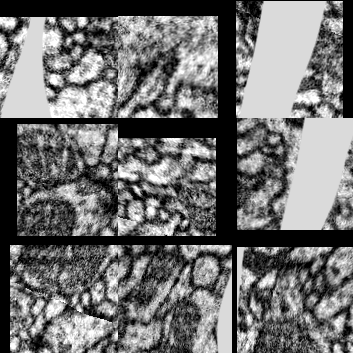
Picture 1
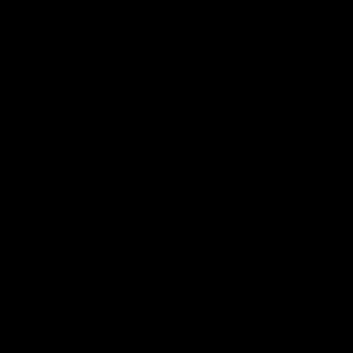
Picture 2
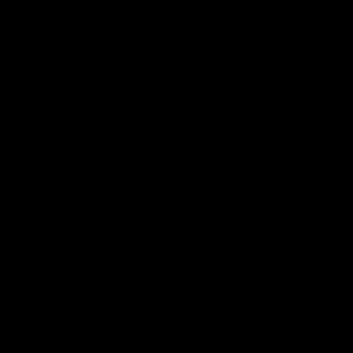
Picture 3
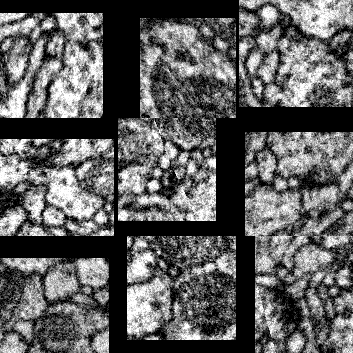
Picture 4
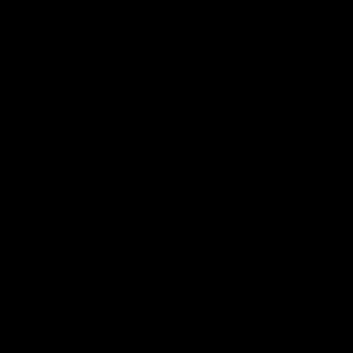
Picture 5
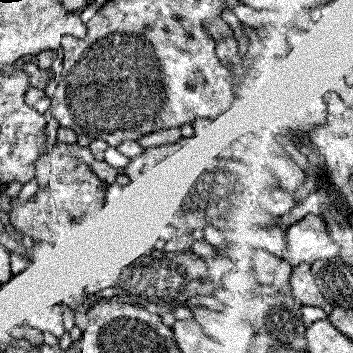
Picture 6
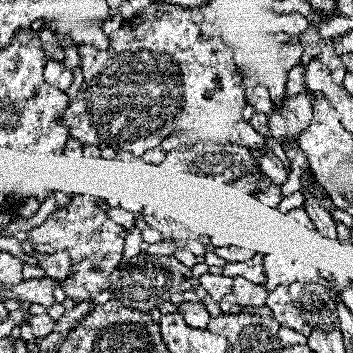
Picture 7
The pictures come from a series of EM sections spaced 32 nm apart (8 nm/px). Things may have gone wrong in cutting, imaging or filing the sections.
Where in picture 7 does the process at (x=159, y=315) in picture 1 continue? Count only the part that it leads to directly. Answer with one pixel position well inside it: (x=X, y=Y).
(x=284, y=311)

